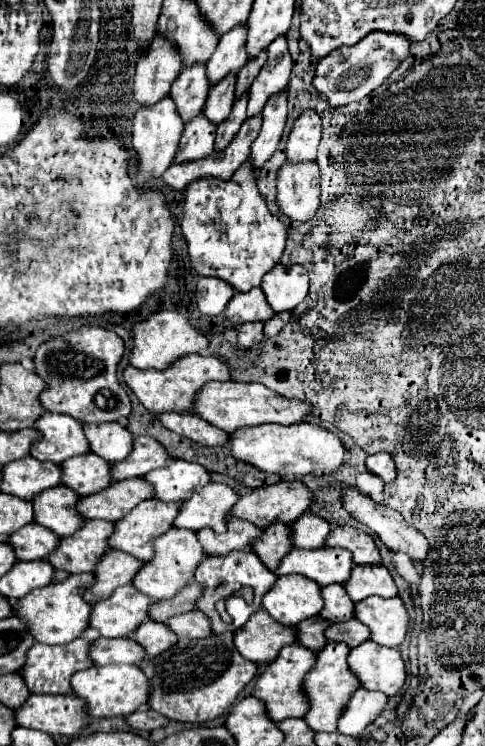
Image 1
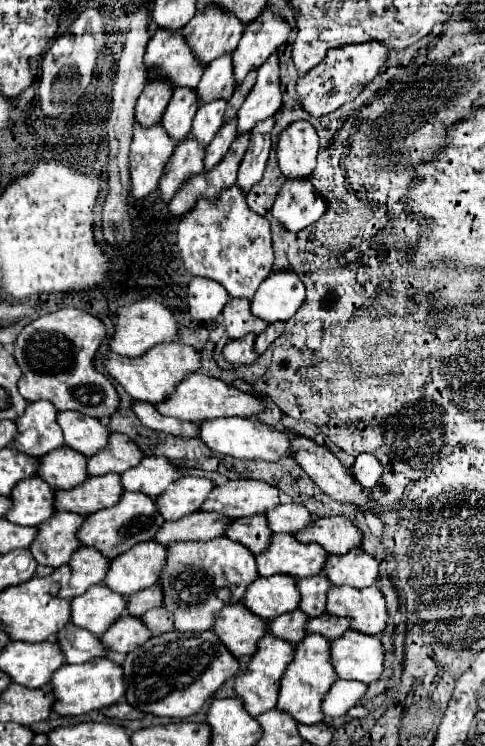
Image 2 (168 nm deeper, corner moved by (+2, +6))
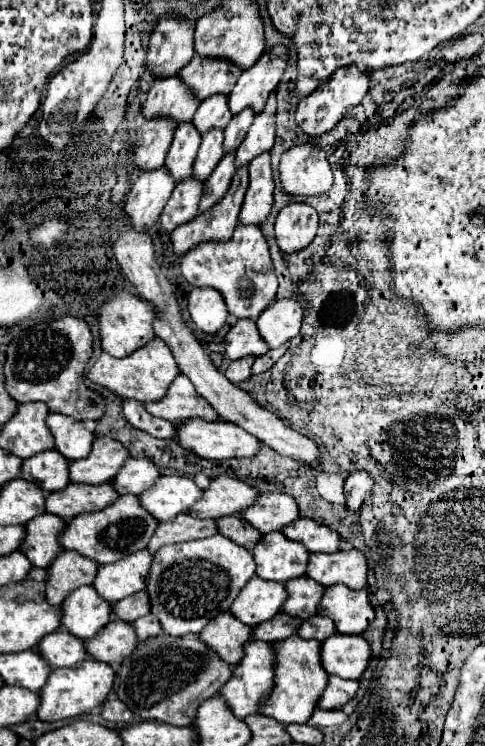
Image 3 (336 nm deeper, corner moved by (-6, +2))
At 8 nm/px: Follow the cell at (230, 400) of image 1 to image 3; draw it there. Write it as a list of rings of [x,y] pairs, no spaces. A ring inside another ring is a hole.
[[[180,374],[164,400],[160,402],[148,402],[144,404],[148,408],[150,414],[164,418],[168,422],[186,422],[190,418],[202,418],[202,420],[220,420],[220,414],[210,406],[210,402],[206,402],[196,388],[192,386],[192,382]]]

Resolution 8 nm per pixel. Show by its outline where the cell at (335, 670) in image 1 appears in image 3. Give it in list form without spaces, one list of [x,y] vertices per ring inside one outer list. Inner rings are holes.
[[[300,636],[286,638],[284,642],[276,642],[276,678],[274,690],[270,698],[262,706],[262,714],[276,718],[282,724],[306,724],[314,710],[318,708],[320,696],[328,684],[328,672],[322,668],[320,660],[320,642],[304,640]]]

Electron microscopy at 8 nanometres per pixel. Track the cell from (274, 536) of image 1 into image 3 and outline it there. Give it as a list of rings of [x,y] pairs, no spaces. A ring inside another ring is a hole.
[[[240,516],[220,518],[216,522],[220,526],[220,534],[226,536],[226,538],[230,538],[232,542],[236,542],[242,548],[252,550],[260,542],[260,538],[262,538],[262,534],[254,526],[250,526],[244,518],[240,518]]]

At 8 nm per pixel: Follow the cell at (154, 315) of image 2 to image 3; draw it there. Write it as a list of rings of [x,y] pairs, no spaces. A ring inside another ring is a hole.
[[[128,292],[116,294],[112,300],[108,300],[100,308],[98,320],[100,320],[100,330],[102,330],[102,350],[108,352],[110,356],[116,356],[116,358],[136,352],[146,342],[156,338],[154,328],[152,328],[156,316],[158,316],[158,310],[152,304],[148,304],[146,300],[132,296]]]

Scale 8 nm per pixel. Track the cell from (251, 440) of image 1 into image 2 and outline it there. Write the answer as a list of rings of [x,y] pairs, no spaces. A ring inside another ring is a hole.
[[[214,418],[200,422],[200,440],[214,452],[224,456],[234,456],[242,460],[270,460],[276,462],[284,456],[290,456],[288,444],[292,440],[294,432],[290,430],[270,430],[266,424],[250,418]]]

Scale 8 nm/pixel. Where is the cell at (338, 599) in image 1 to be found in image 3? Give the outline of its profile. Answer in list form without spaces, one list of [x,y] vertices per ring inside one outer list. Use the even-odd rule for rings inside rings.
[[[294,578],[292,582],[286,582],[288,590],[288,602],[284,604],[284,612],[298,616],[300,620],[312,618],[318,614],[322,596],[324,596],[324,586],[314,582],[312,578]]]

